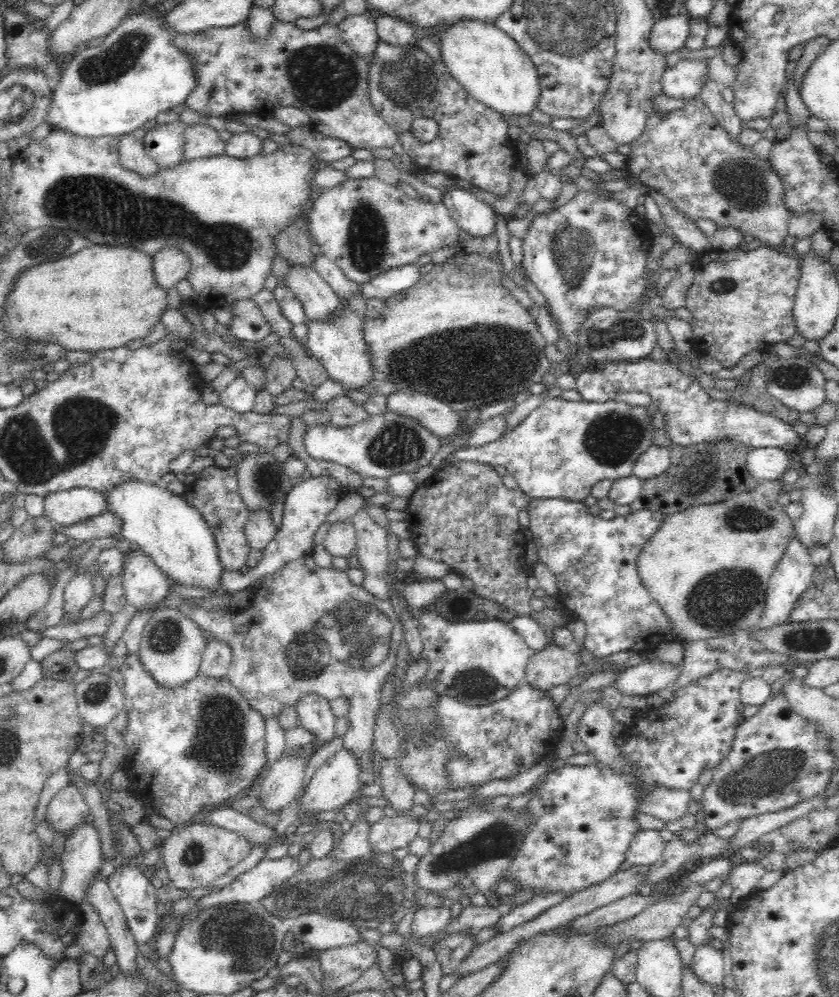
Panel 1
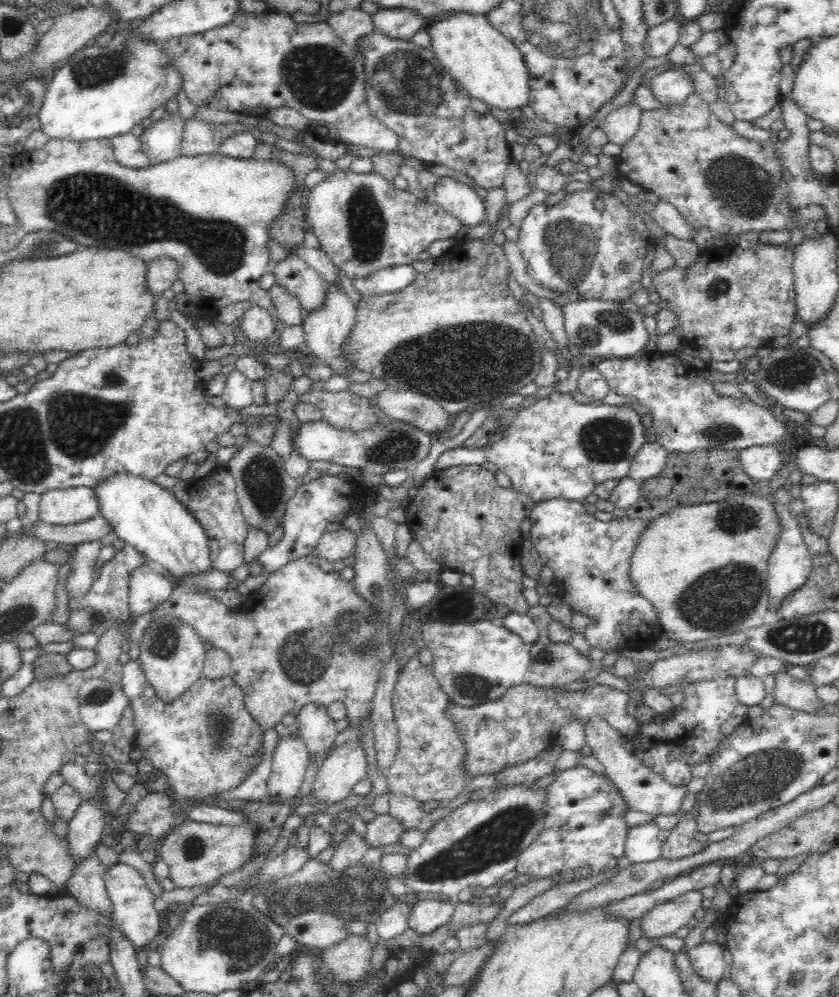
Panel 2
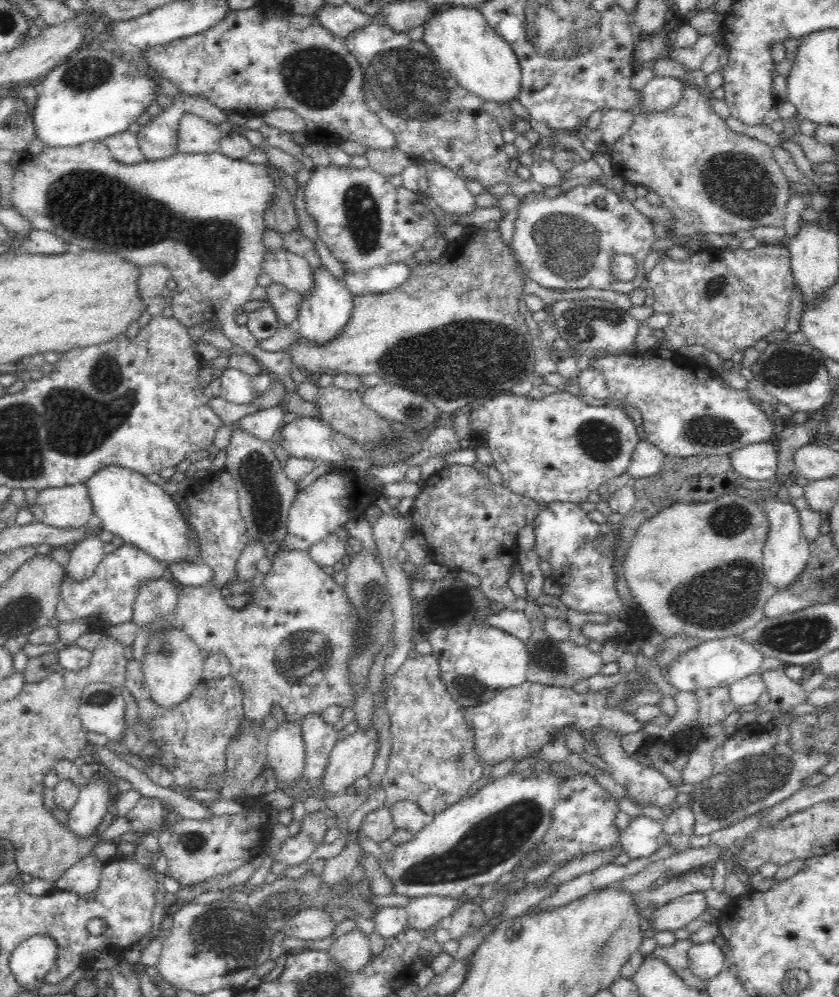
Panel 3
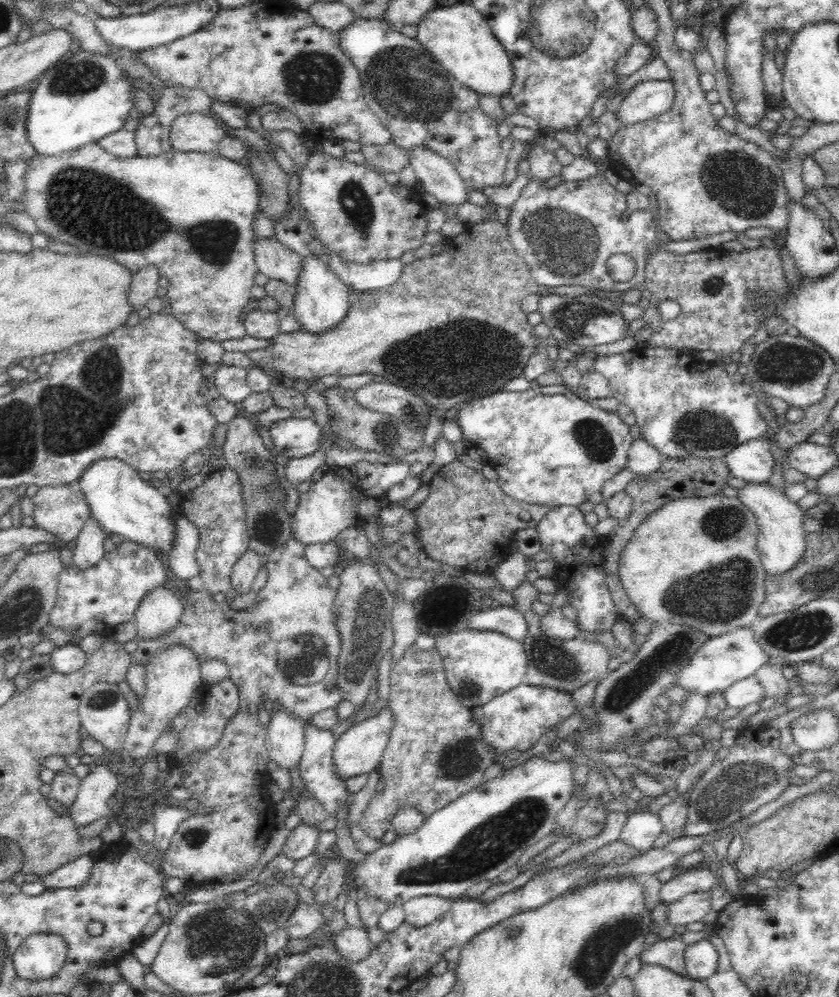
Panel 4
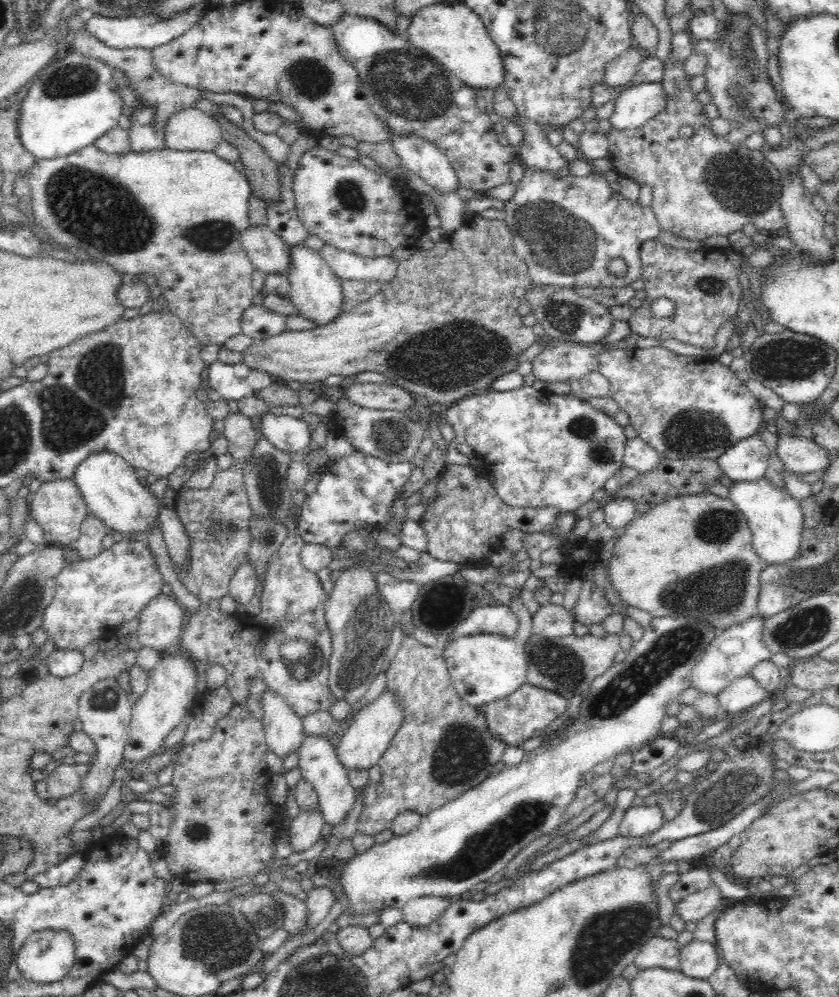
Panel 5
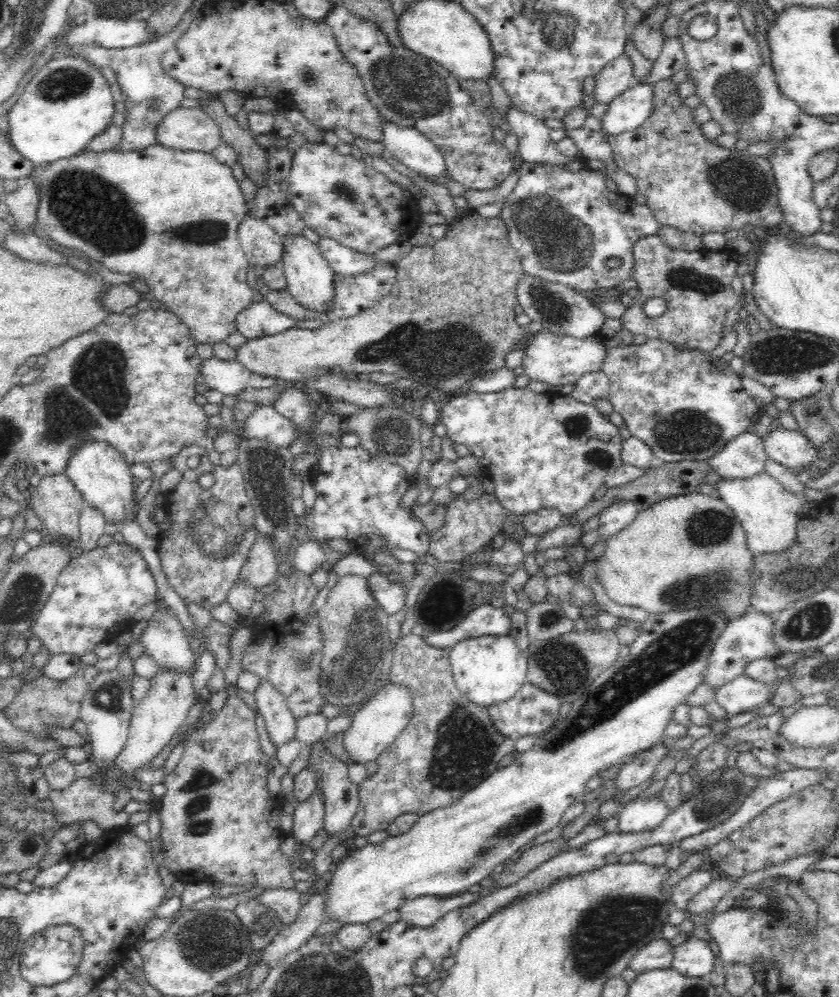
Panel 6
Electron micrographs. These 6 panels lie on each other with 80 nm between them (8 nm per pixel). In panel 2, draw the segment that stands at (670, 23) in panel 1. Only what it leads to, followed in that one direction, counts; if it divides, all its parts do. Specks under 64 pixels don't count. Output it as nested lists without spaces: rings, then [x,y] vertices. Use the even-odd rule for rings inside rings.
[[[674,18],[649,29],[646,38],[644,38],[644,44],[642,44],[644,55],[654,58],[668,54],[672,47],[678,43],[682,25],[683,21]]]

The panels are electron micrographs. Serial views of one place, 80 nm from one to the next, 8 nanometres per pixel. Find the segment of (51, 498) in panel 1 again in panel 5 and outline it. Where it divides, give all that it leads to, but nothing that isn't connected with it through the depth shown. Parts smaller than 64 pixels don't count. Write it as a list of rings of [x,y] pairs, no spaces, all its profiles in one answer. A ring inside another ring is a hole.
[[[72,478],[46,480],[33,493],[30,510],[35,517],[35,521],[42,528],[45,537],[50,538],[53,543],[61,543],[63,547],[72,546],[80,536],[82,520],[84,520],[84,516],[88,512],[87,504],[76,483]]]

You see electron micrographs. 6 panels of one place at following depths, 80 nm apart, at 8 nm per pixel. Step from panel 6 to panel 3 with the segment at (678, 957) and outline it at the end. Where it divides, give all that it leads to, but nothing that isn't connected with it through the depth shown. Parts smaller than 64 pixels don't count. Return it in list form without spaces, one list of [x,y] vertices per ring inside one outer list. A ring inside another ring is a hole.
[[[719,940],[692,944],[686,954],[689,960],[689,969],[694,976],[708,981],[724,968],[724,955],[722,954]]]

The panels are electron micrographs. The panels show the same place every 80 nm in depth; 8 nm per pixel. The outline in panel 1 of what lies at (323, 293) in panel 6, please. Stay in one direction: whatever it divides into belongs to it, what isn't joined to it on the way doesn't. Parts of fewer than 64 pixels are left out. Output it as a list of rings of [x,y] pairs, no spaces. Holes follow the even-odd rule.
[[[341,299],[341,310],[326,321],[306,321],[308,334],[303,343],[308,353],[320,361],[328,371],[329,378],[340,382],[345,388],[356,390],[377,377],[370,367],[370,357],[363,340],[363,320],[349,307],[346,299]]]

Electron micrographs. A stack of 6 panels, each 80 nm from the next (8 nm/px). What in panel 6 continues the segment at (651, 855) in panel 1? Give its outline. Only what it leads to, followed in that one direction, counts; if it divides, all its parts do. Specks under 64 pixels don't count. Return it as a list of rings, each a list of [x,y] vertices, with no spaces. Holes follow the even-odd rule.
[[[637,796],[620,809],[618,828],[622,833],[653,830],[668,817],[669,812],[668,805],[662,798]]]

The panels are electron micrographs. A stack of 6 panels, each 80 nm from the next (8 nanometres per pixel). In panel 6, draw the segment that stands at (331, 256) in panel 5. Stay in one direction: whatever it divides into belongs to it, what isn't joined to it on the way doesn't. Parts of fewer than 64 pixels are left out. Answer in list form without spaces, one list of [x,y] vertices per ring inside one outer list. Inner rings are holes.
[[[320,236],[317,245],[331,270],[340,275],[363,274],[379,264],[374,257],[348,248],[327,236]]]

